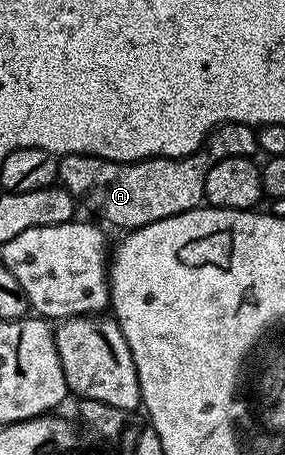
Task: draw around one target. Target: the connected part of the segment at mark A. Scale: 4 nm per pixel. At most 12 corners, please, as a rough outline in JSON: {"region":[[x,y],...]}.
{"region":[[223,123],[181,159],[65,155],[58,183],[105,224],[135,229],[201,206],[210,168],[252,157]]}

